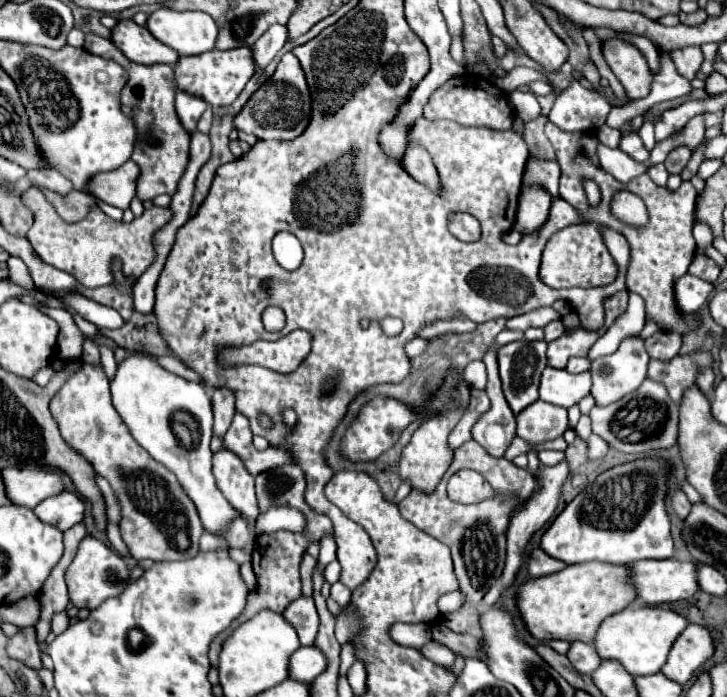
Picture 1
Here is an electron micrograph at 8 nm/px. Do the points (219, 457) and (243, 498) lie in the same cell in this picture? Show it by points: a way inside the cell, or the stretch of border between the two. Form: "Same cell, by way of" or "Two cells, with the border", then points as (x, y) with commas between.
Same cell, by way of (229, 489)

